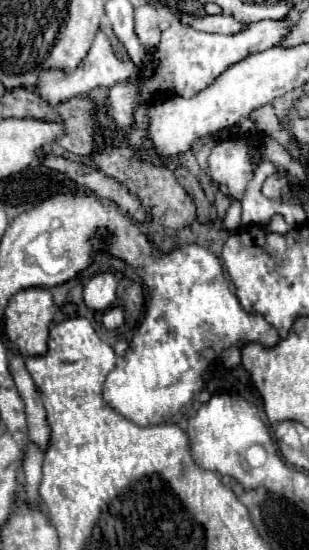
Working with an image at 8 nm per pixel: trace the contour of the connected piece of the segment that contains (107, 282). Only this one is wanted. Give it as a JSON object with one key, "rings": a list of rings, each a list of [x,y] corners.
{"rings":[[[102,272],[90,278],[84,286],[84,302],[92,310],[106,310],[116,300],[116,276],[112,272]]]}

